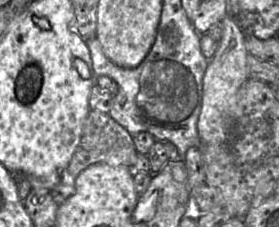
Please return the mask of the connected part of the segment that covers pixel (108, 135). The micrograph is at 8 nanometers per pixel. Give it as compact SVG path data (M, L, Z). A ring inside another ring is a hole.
M90 110L84 123L81 142L70 160L67 168L62 174L61 181L51 191L54 201L58 206L63 204L76 191L76 180L79 174L91 165L106 163L110 166L133 167L136 161L137 151L135 149L133 136L109 113L98 110Z

